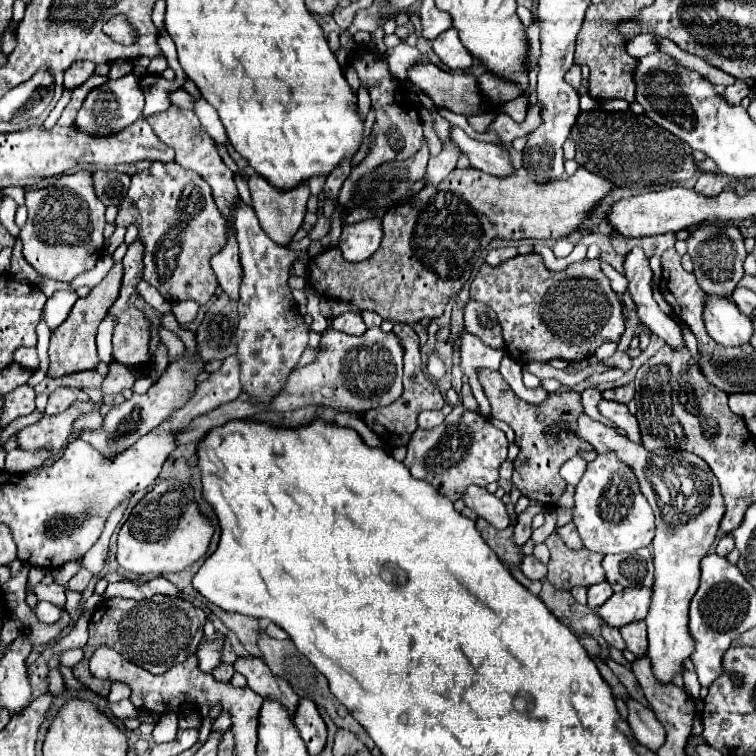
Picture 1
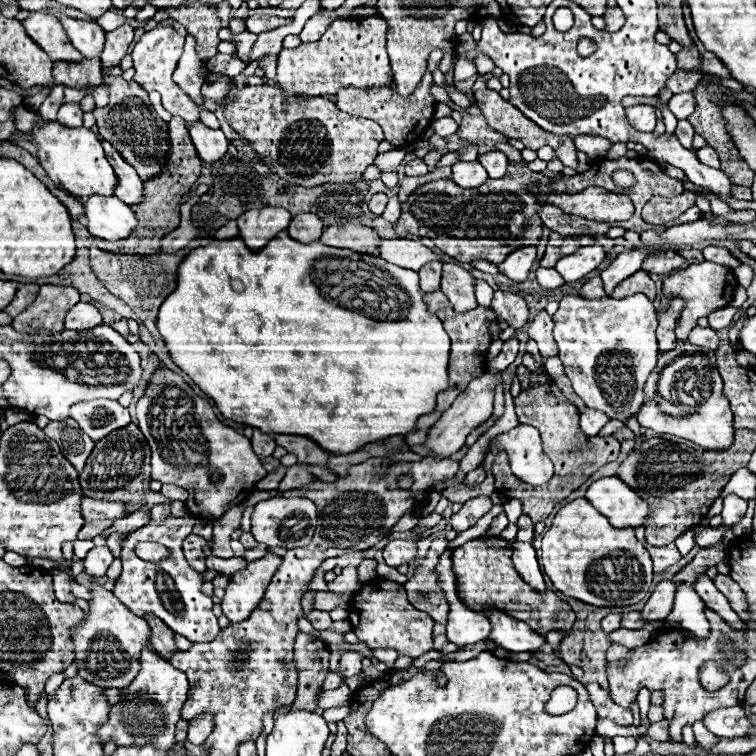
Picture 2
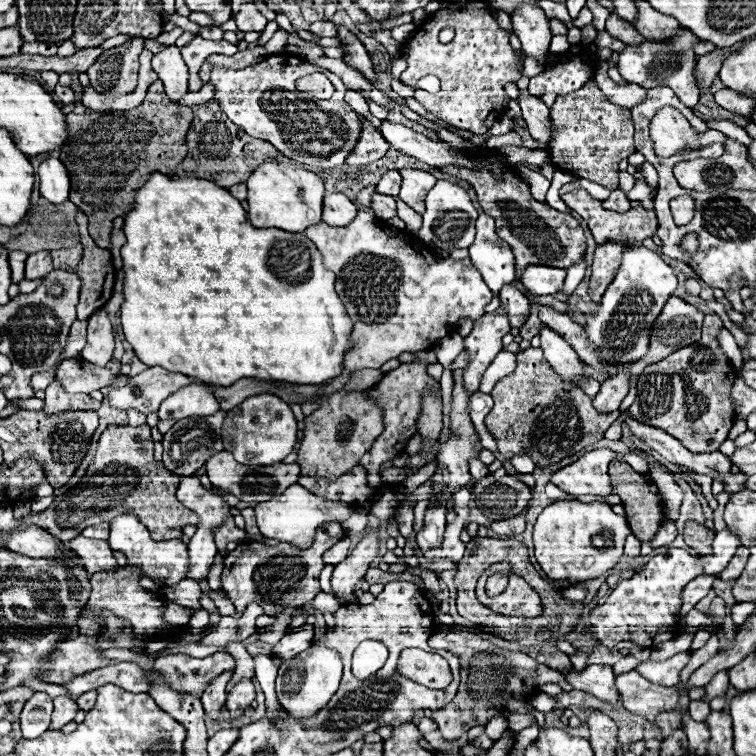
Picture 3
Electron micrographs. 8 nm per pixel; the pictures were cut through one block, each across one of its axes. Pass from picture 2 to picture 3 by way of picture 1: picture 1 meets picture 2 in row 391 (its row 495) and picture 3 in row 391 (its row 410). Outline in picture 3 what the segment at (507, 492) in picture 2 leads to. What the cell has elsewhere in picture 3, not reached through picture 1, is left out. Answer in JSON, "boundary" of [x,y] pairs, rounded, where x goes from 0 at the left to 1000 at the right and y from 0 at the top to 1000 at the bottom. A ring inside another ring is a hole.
{"boundary":[[[704,458],[685,468],[683,489],[664,500],[648,524],[653,526],[653,540],[643,550],[643,566],[656,579],[661,601],[669,608],[701,603],[709,616],[730,616],[743,606],[794,585],[807,561],[820,550],[817,542],[804,548],[791,545],[783,537],[783,526],[767,513],[743,505],[722,479],[717,460]],[[714,585],[717,598],[706,598]]]}

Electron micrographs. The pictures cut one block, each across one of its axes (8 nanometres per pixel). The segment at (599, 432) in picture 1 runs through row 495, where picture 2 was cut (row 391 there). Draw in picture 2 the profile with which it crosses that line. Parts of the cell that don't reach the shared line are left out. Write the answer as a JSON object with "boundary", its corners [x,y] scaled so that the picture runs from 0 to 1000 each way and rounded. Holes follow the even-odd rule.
{"boundary":[[[897,455],[897,460],[892,460],[889,466],[876,468],[870,474],[870,484],[857,497],[857,505],[852,511],[852,534],[841,548],[841,553],[852,566],[913,582],[929,590],[931,595],[960,595],[960,590],[968,590],[971,553],[963,529],[955,524],[955,500],[950,495],[944,463],[918,455]]]}

